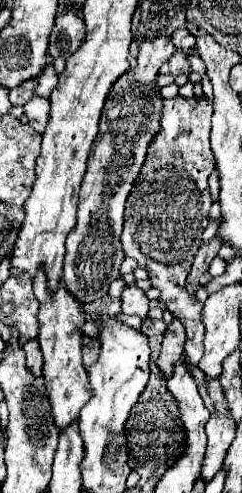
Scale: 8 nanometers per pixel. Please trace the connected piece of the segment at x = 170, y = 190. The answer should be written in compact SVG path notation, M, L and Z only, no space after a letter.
M177 96L173 100L163 100L163 110L159 114L161 128L147 148L145 164L129 194L121 234L125 256L135 258L137 264L147 270L151 286L161 292L159 302L183 322L187 334L185 354L195 366L201 360L201 336L205 334L201 324L203 304L187 292L185 284L193 256L201 246L201 234L209 224L209 208L213 204L207 184L215 164L209 146L211 108L211 102L205 98L183 100Z

